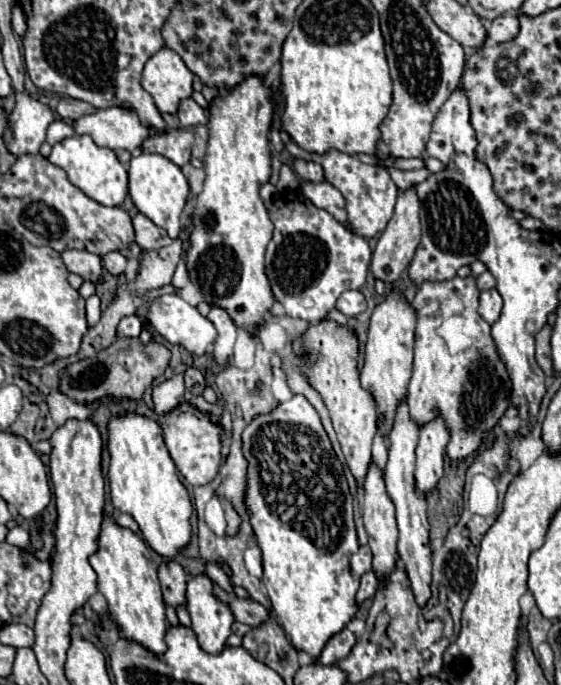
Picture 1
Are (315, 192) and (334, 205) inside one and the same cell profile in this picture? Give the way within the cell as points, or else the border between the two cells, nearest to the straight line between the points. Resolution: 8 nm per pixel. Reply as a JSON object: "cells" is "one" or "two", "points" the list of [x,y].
{"cells":"one","points":[[324,202]]}

